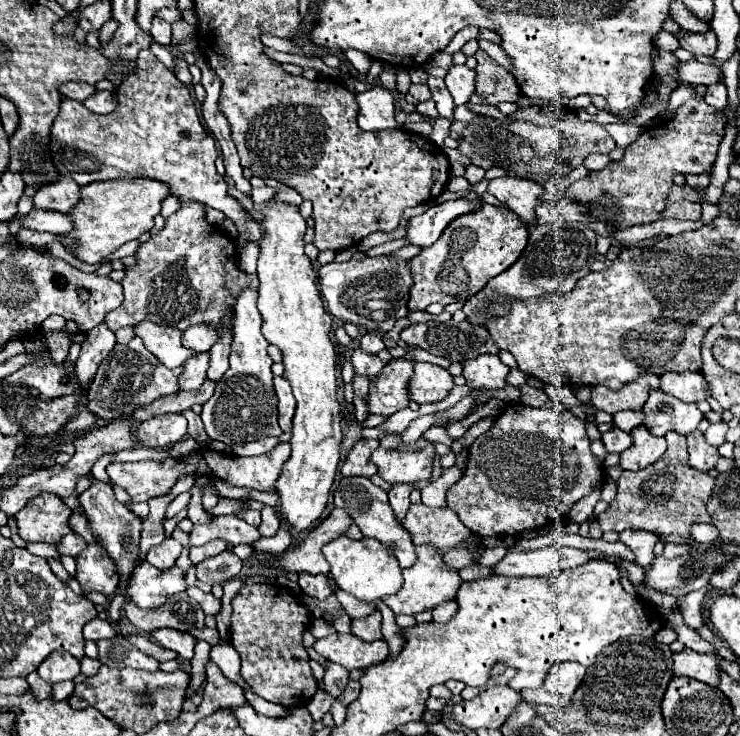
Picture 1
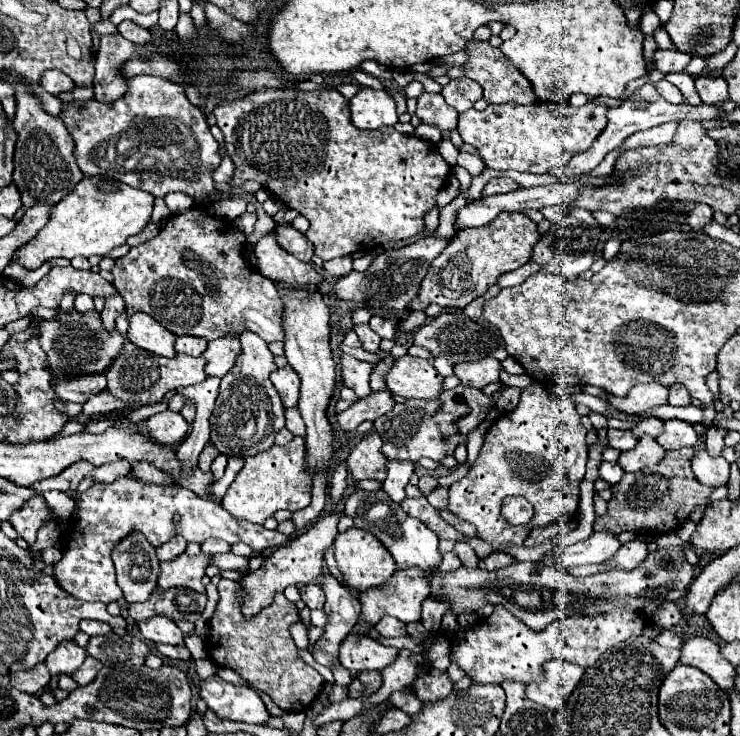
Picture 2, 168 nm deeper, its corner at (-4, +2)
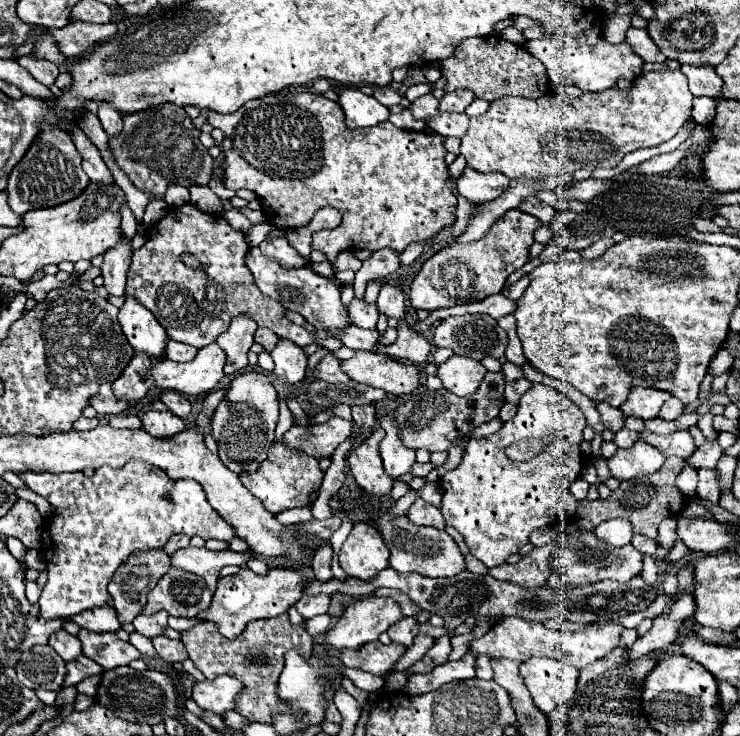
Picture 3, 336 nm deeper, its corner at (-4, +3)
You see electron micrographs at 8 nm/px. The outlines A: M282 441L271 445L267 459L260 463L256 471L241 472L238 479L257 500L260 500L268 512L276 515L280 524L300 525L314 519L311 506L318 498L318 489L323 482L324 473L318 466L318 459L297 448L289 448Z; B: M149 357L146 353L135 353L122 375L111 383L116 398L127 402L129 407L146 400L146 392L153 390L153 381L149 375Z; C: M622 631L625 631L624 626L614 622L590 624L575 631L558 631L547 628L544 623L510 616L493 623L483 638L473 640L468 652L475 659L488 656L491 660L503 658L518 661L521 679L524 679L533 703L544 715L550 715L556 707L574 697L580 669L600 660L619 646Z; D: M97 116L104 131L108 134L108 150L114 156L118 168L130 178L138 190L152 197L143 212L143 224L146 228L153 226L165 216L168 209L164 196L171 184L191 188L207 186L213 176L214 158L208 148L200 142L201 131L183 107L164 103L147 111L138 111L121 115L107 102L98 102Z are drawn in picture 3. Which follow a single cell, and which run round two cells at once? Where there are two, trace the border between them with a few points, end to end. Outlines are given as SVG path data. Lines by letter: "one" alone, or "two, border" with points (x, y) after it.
A: two, border (310, 507), (283, 509), (276, 515)
B: one
C: two, border (520, 663), (533, 656), (552, 657), (565, 660), (579, 669)
D: two, border (121, 115), (121, 130), (116, 135), (108, 135)

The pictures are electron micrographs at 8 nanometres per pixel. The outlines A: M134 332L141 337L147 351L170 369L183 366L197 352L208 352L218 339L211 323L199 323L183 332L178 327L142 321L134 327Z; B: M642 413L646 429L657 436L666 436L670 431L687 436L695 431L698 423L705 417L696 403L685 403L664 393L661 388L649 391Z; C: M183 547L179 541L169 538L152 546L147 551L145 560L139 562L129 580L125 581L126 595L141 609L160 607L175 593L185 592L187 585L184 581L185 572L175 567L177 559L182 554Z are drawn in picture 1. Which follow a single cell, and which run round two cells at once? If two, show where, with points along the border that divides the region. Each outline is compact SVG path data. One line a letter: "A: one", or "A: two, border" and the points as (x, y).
A: two, border (183, 332), (181, 335), (182, 343), (197, 351)
B: one
C: two, border (144, 560), (160, 570), (174, 567)

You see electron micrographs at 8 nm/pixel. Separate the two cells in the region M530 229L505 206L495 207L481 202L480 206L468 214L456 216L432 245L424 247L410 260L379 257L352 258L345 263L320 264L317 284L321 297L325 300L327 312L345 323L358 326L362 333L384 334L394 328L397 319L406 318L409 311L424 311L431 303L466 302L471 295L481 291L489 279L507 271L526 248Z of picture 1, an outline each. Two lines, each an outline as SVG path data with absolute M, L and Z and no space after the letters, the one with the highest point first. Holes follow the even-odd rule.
M481 202L480 206L474 211L456 216L444 228L444 231L441 231L440 238L432 245L424 247L418 255L407 260L413 281L409 291L408 310L413 312L424 311L431 303L441 303L445 306L457 301L466 302L471 295L481 291L489 279L507 271L508 267L515 263L526 248L529 232L530 229L520 221L520 218L505 206L495 207Z
M379 257L352 258L345 263L320 264L317 284L325 300L327 312L345 323L358 326L362 333L384 334L394 328L397 319L406 318L407 304L412 287L412 274L407 260Z

